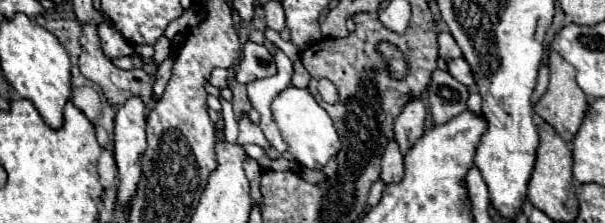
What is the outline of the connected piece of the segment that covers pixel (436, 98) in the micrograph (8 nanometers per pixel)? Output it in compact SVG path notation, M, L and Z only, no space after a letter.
M435 70L429 86L429 104L435 124L445 124L467 110L469 88L459 84L449 72Z

